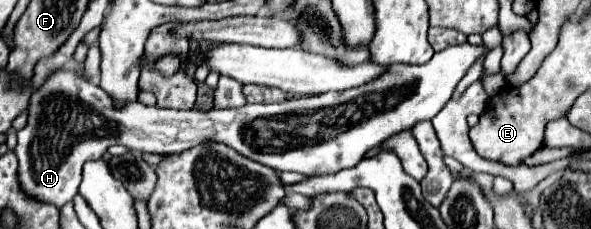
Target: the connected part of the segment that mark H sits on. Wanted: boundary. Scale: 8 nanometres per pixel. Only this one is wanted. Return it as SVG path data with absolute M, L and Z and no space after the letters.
M453 45L435 53L425 65L389 65L383 77L363 87L291 97L283 103L247 103L239 109L211 111L159 109L135 101L113 109L113 101L99 85L89 83L73 69L57 69L49 73L49 81L41 89L33 91L27 125L17 131L19 185L33 199L63 207L77 195L83 163L101 159L111 145L171 155L209 141L229 145L243 157L275 171L295 171L305 177L333 175L357 165L367 151L379 147L389 137L411 129L419 121L433 119L451 99L473 61L483 53L483 45Z

